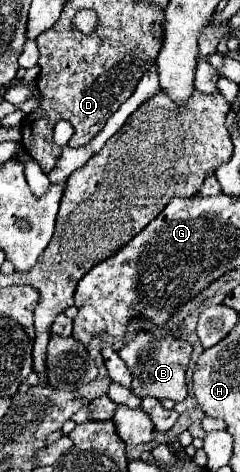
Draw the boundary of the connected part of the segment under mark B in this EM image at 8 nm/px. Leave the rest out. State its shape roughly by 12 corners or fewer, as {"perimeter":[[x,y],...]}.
{"perimeter":[[135,331],[119,349],[139,397],[183,401],[193,345]]}

